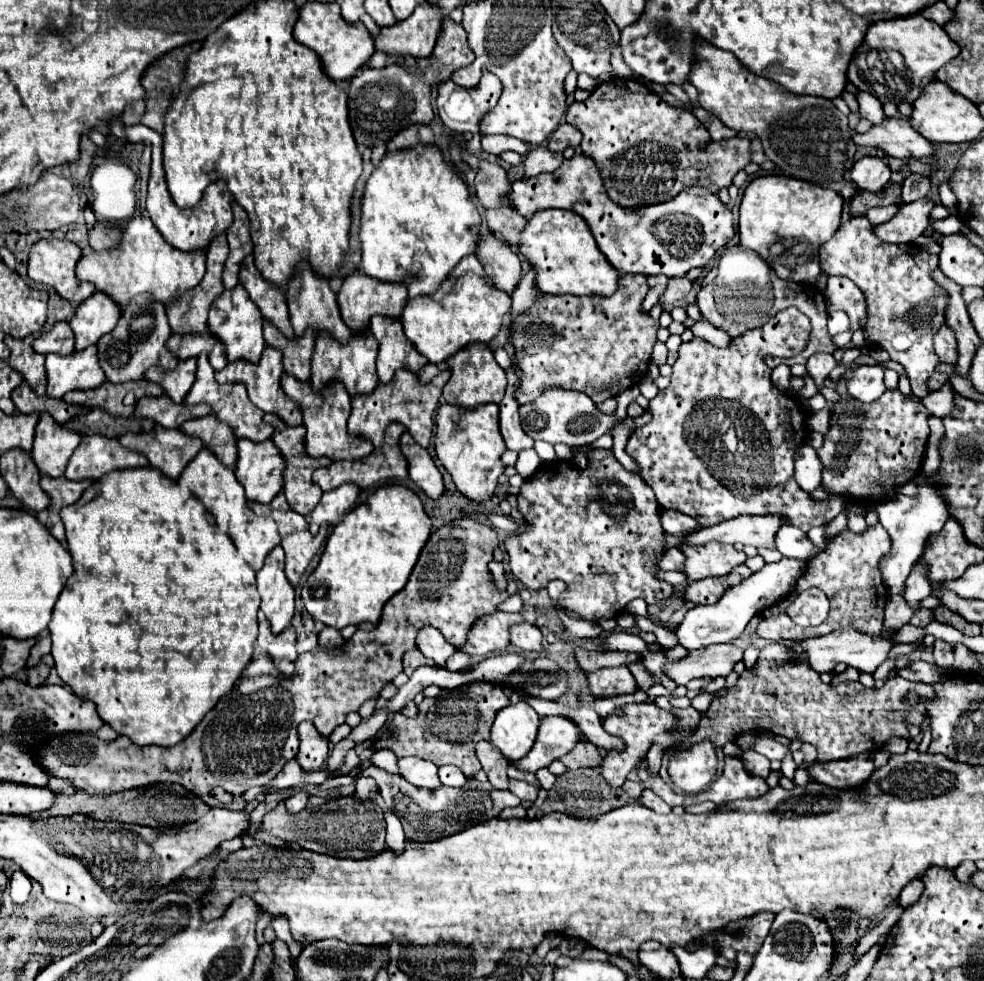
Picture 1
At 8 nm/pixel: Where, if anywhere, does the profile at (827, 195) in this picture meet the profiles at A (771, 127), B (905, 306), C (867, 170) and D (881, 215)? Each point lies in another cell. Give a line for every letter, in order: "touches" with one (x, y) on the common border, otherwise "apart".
A: touches (810, 182)
B: touches (822, 243)
C: apart
D: apart

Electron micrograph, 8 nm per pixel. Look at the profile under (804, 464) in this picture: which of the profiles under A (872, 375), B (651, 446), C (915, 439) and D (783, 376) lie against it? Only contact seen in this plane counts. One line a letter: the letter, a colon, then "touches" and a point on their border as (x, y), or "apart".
A: apart
B: touches (793, 470)
C: touches (823, 467)
D: apart

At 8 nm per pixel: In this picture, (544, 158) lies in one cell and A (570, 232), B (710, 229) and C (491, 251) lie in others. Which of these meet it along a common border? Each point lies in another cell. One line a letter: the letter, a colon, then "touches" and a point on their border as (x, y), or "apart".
A: apart
B: touches (543, 172)
C: apart

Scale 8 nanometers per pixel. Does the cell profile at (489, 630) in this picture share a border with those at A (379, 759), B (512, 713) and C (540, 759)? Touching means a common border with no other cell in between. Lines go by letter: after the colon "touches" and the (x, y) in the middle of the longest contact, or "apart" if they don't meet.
A: apart
B: apart
C: apart

